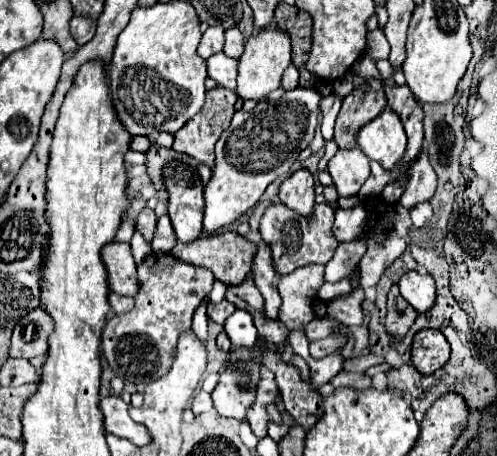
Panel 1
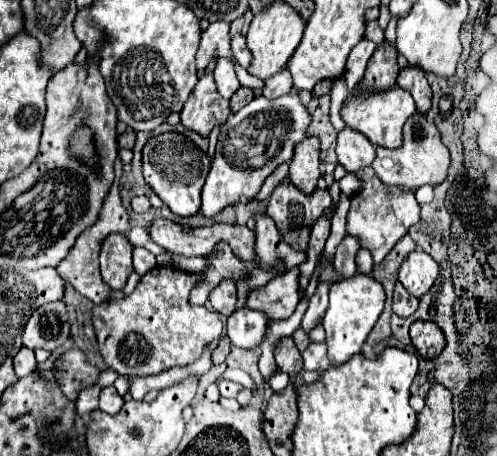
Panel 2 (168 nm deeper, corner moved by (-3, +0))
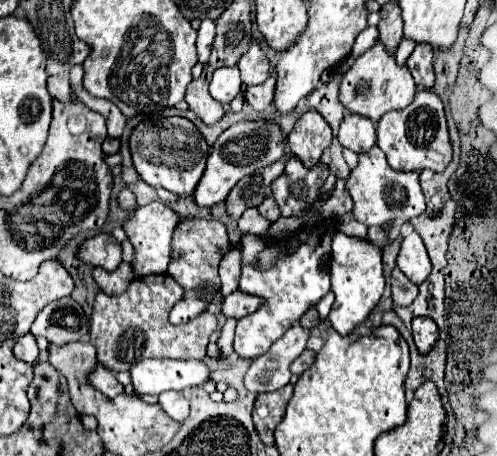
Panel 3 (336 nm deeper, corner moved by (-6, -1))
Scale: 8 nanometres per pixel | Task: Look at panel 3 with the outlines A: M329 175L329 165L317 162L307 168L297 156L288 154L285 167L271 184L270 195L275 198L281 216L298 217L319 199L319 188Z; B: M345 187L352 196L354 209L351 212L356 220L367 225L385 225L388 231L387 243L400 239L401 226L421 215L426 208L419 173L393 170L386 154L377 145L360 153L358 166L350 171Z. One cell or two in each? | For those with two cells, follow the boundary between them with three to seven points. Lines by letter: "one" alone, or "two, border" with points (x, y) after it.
A: one
B: one

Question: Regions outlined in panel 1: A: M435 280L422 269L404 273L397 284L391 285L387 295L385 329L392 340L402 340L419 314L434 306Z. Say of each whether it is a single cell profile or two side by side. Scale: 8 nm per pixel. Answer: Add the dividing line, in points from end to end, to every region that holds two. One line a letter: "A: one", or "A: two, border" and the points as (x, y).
A: two, border (397, 283), (401, 295), (419, 313)

